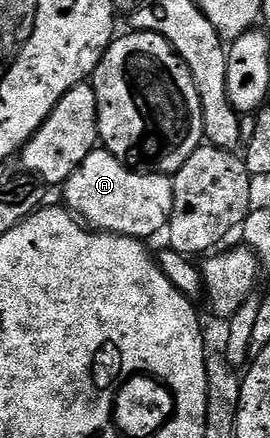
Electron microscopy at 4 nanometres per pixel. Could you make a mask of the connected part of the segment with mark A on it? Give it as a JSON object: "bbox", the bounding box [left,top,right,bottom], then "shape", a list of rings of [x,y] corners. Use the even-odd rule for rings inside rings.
{"bbox":[61,147,173,239],"shape":[[[97,147],[79,164],[75,173],[62,186],[61,192],[67,202],[66,208],[82,219],[92,230],[104,233],[119,233],[122,237],[138,237],[148,239],[154,233],[168,228],[173,211],[173,181],[170,176],[162,173],[136,171],[123,162],[118,161],[113,154],[102,147]]]}

